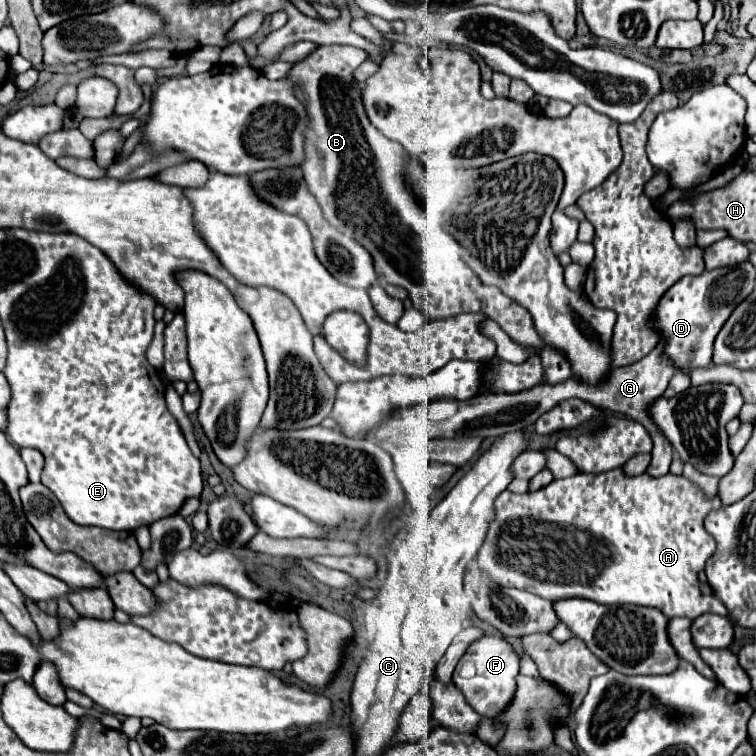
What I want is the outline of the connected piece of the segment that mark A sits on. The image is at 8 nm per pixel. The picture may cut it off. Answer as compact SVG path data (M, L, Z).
M613 469L607 473L577 473L565 479L553 479L547 487L541 487L539 491L533 493L511 493L511 491L503 491L499 495L499 499L495 501L497 507L497 517L489 527L487 539L483 543L483 547L479 549L479 557L477 557L477 565L497 583L503 587L517 587L517 589L525 589L531 591L543 599L549 601L557 601L557 599L567 599L567 597L583 597L583 599L591 599L595 603L601 605L625 605L625 603L633 603L633 605L643 605L643 607L655 607L659 609L665 617L687 617L687 619L695 619L703 613L717 613L717 615L725 615L727 617L727 609L723 607L723 603L719 603L719 599L715 599L715 595L703 595L699 591L699 571L705 569L707 559L715 553L715 537L711 537L705 531L705 517L711 511L717 511L723 507L721 499L717 495L707 497L693 481L689 481L683 475L663 475L663 477L651 477L647 473L643 475L625 475L621 469Z

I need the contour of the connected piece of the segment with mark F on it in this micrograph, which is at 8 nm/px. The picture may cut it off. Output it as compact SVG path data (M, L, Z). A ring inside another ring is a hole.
M487 635L479 641L475 641L467 653L463 655L463 659L459 661L455 673L453 673L453 683L461 689L461 693L465 695L467 703L471 703L471 707L481 715L481 717L495 717L499 715L499 711L503 711L503 707L507 707L507 703L511 701L511 695L515 695L515 677L519 675L519 655L515 653L513 645L507 643L503 637L493 637ZM471 661L475 665L475 677L461 677L459 669Z

